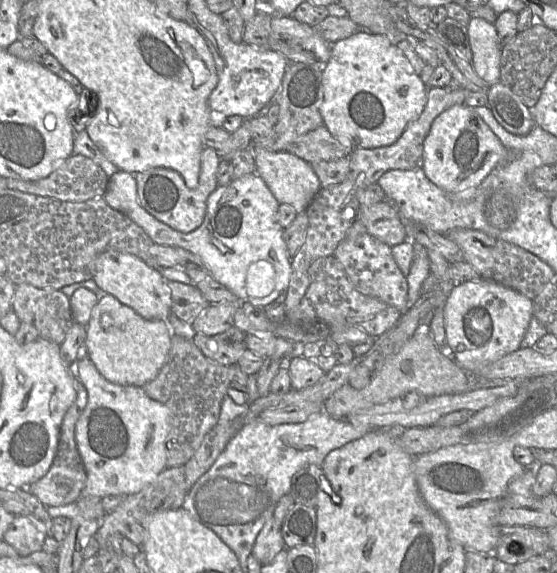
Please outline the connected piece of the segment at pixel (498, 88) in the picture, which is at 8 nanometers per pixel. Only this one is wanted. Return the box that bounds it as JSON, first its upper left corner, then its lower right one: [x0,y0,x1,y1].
[488,81,535,136]

